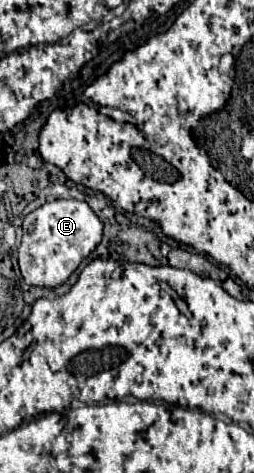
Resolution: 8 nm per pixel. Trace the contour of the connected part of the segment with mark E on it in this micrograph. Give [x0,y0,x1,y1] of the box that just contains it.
[18,200,103,286]

